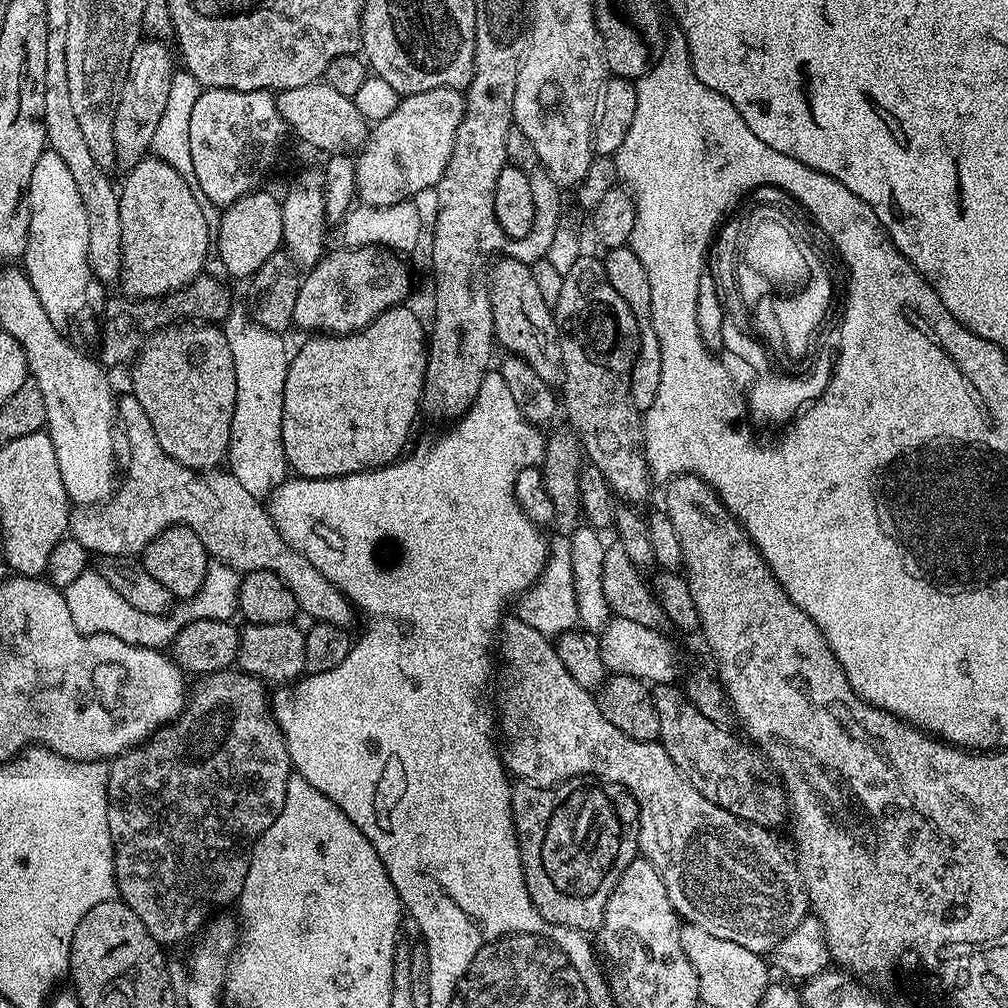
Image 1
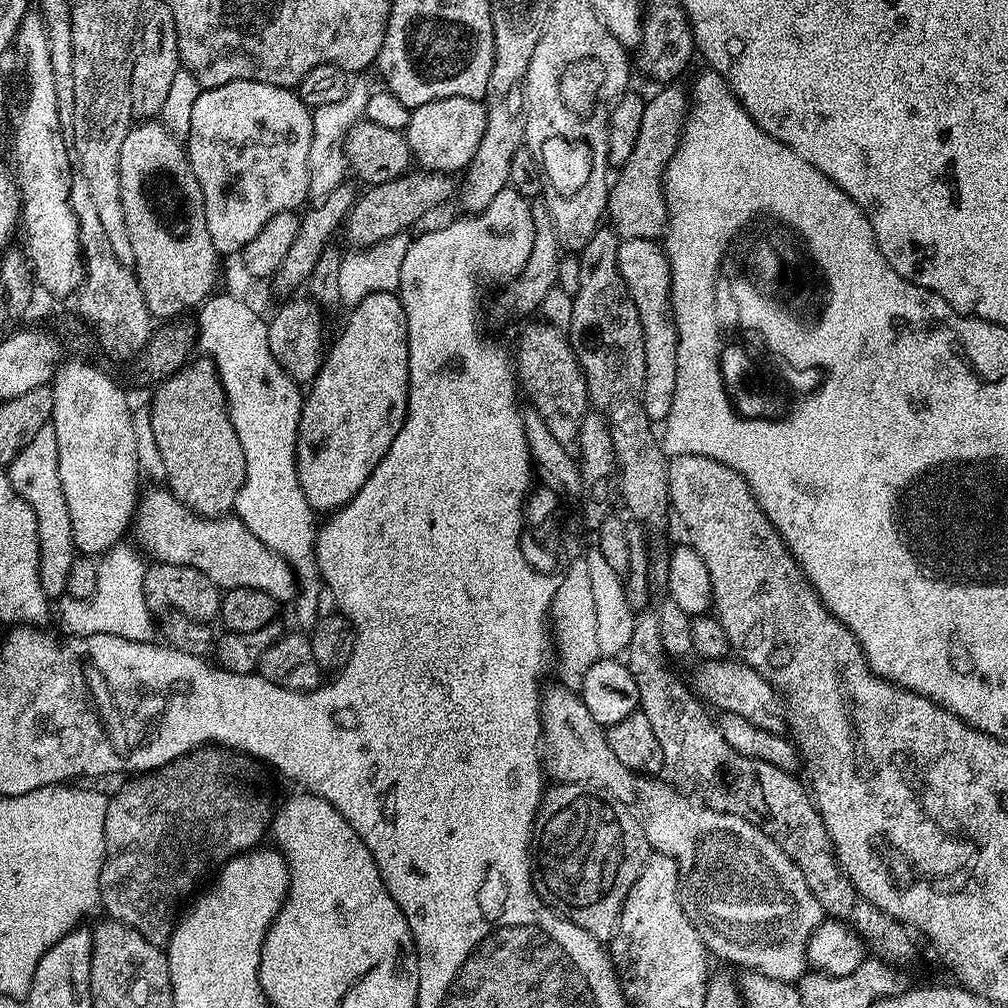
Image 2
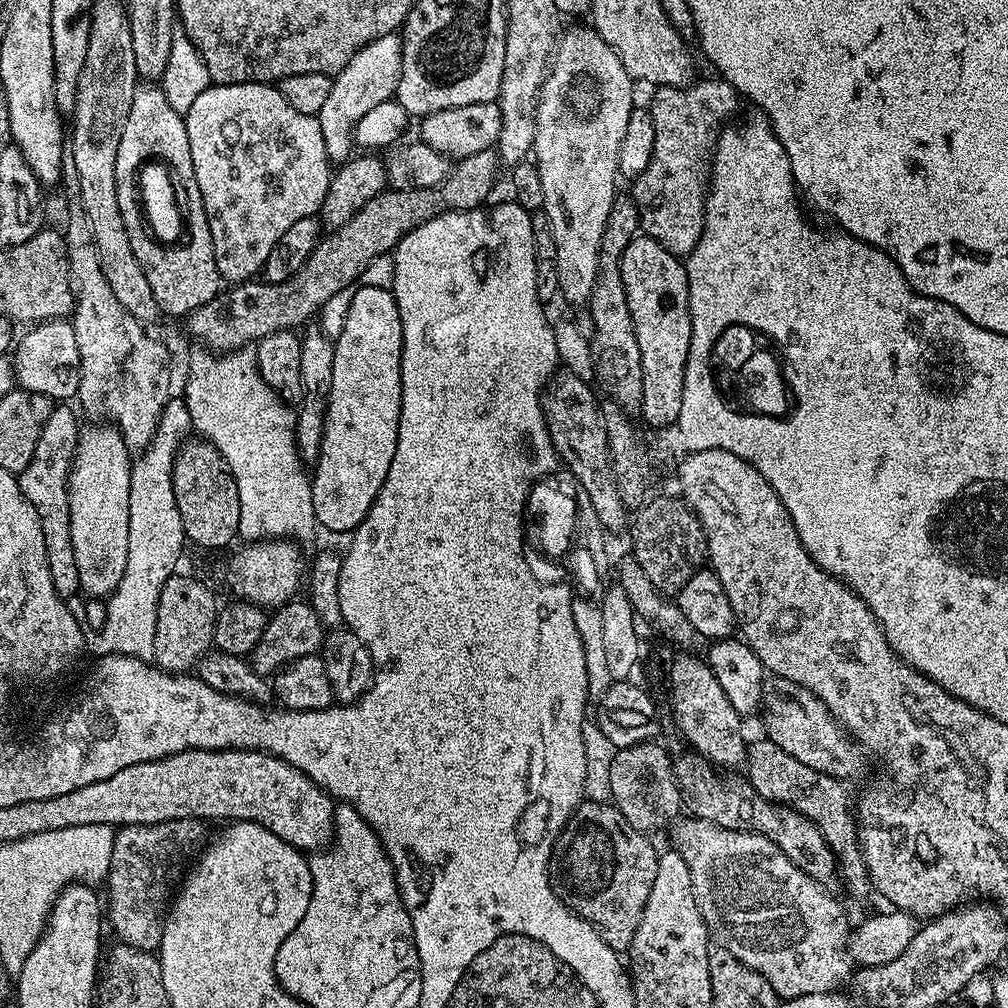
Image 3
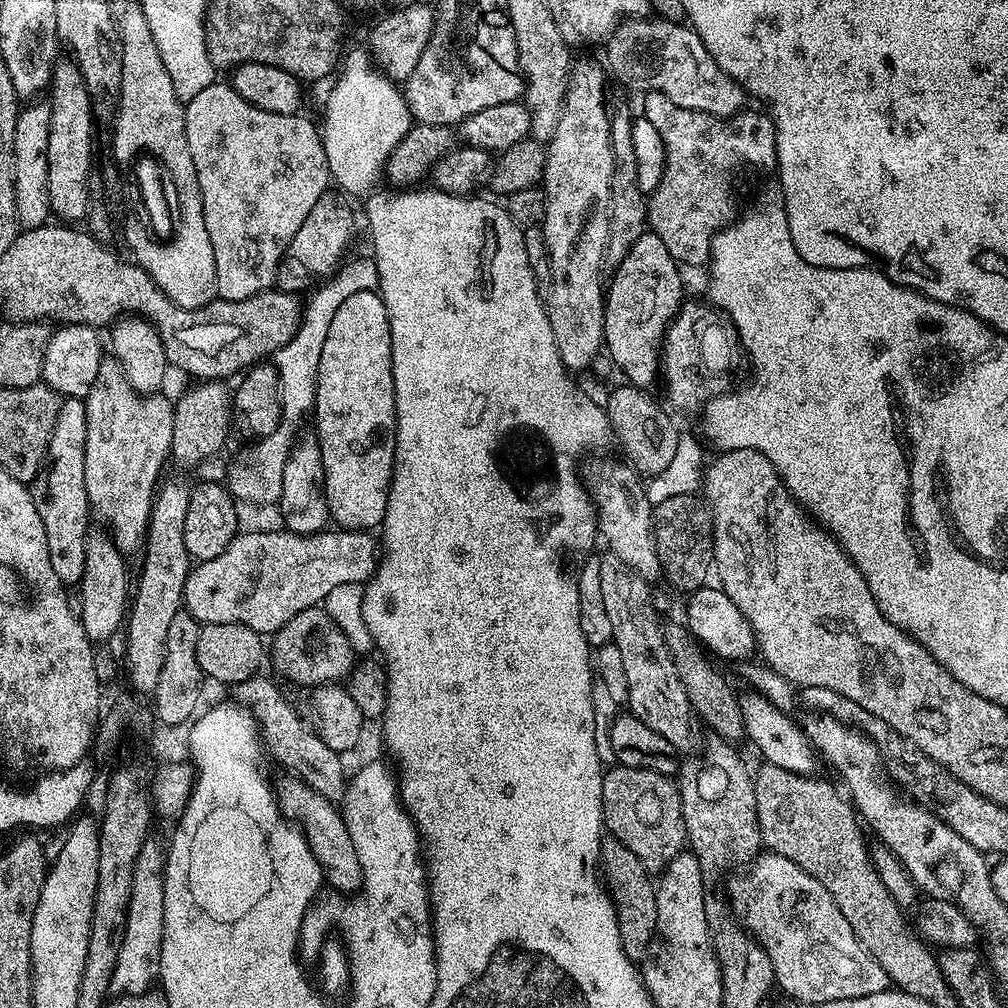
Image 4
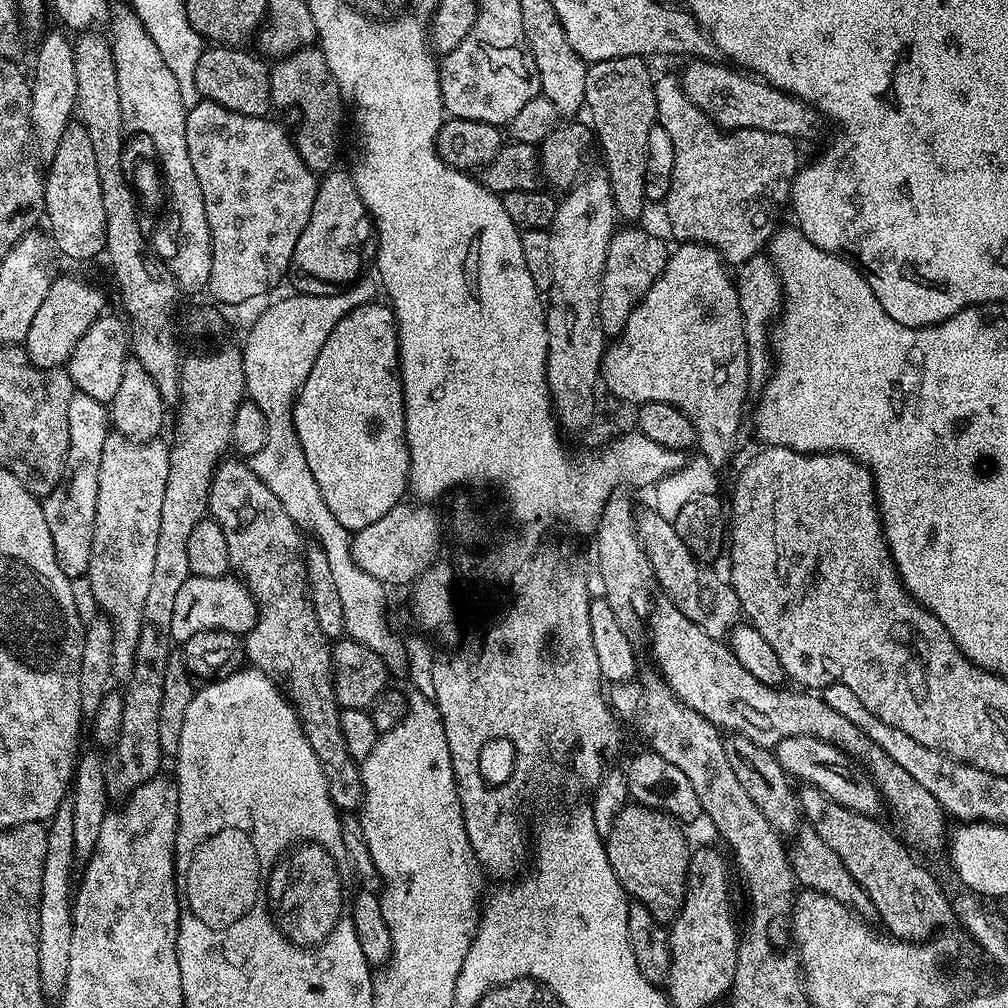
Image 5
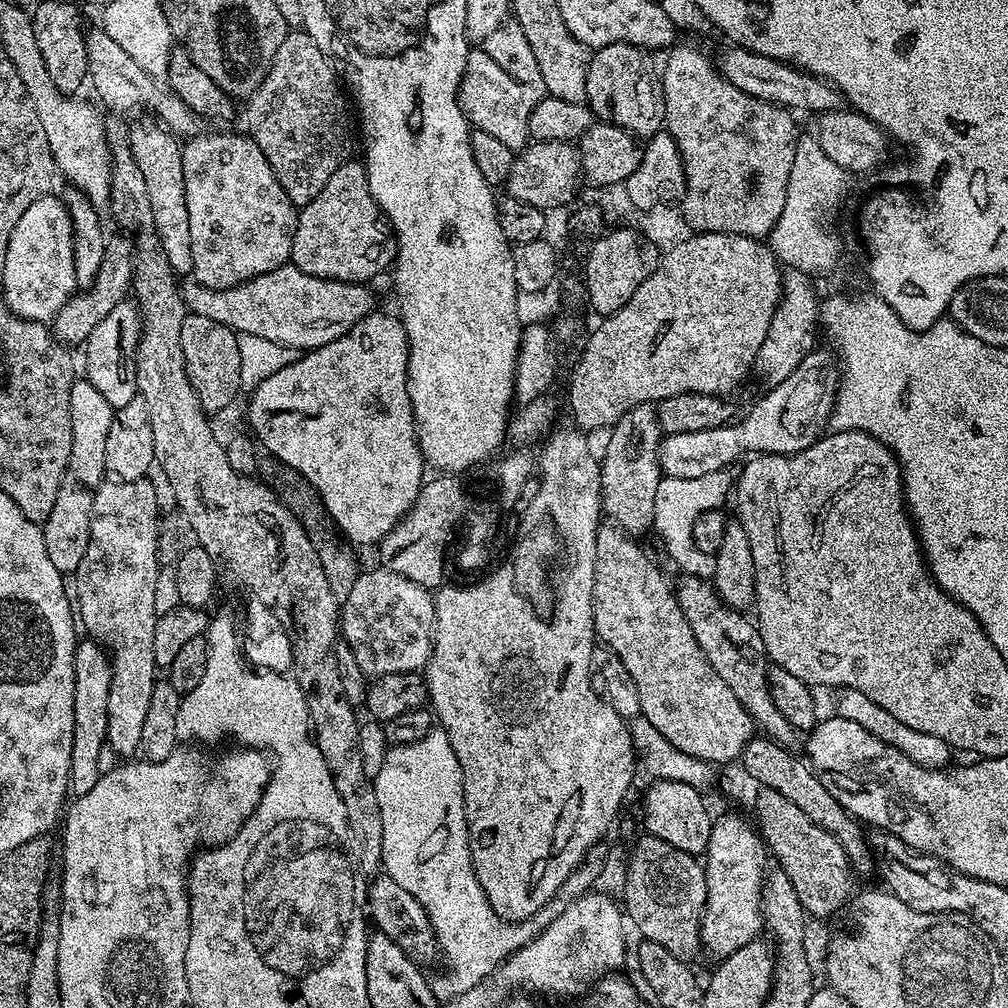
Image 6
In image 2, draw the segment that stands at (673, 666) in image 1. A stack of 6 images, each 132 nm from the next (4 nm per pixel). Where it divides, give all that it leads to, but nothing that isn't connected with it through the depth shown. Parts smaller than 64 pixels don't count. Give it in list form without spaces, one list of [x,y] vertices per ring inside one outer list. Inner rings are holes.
[[[736,658],[722,660],[700,660],[697,663],[696,673],[690,679],[690,687],[701,701],[713,704],[720,708],[721,713],[733,712],[758,726],[762,730],[783,733],[786,728],[786,720],[783,715],[776,713],[778,708],[778,693],[772,687],[772,683],[758,670],[754,670],[749,664],[745,664]]]

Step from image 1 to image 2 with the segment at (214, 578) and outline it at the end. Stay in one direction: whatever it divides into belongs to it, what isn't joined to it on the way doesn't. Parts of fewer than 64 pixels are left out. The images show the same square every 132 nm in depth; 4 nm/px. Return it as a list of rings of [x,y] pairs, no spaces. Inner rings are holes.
[[[128,542],[115,544],[109,552],[99,557],[96,565],[98,586],[94,586],[94,594],[90,599],[75,600],[73,596],[67,594],[59,597],[60,620],[68,627],[71,635],[114,634],[127,640],[151,641],[153,639],[152,620],[154,616],[149,612],[148,603],[144,597],[146,560],[131,543],[129,544]],[[102,566],[116,566],[116,568]]]

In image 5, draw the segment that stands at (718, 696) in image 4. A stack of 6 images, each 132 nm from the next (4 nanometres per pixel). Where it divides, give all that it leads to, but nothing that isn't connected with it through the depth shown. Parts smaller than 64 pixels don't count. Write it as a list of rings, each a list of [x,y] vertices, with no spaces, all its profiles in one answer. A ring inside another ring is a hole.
[[[735,734],[725,735],[724,745],[726,758],[730,758],[730,766],[738,778],[738,783],[742,785],[742,790],[746,790],[746,794],[750,794],[750,802],[754,802],[754,806],[762,810],[766,822],[770,822],[770,826],[774,826],[781,834],[795,833],[802,824],[798,792],[788,773],[782,770],[775,751]]]

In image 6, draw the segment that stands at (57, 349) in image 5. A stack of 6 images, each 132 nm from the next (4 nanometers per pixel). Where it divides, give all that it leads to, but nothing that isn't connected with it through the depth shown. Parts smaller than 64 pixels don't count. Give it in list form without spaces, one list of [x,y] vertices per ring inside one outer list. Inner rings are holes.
[[[116,235],[120,236],[107,237],[102,254],[102,266],[98,269],[98,278],[94,278],[94,286],[72,295],[66,302],[66,306],[58,310],[55,320],[51,321],[52,335],[65,346],[87,344],[90,334],[94,334],[94,326],[98,326],[98,322],[102,322],[102,318],[106,318],[106,314],[110,314],[110,310],[114,310],[114,306],[118,306],[118,302],[122,302],[129,295],[132,286],[134,248],[127,235]]]

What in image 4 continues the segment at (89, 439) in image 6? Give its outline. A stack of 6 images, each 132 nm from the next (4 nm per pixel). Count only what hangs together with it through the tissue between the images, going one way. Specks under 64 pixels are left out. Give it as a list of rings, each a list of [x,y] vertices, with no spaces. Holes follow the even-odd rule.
[[[61,399],[48,458],[32,481],[30,491],[42,518],[42,526],[46,526],[46,546],[50,550],[50,566],[54,566],[54,574],[58,574],[65,586],[79,585],[86,567],[86,546],[90,535],[90,505],[86,494],[86,406],[83,399]]]

